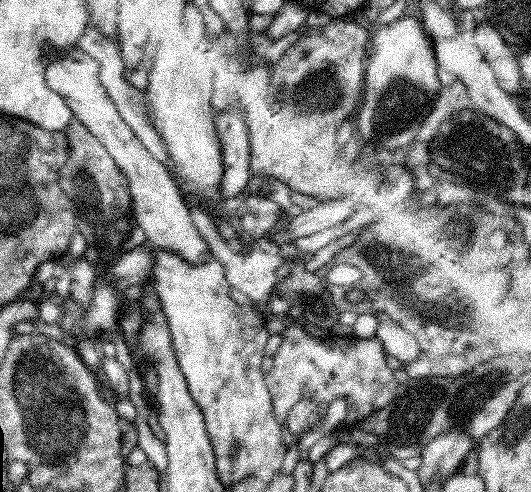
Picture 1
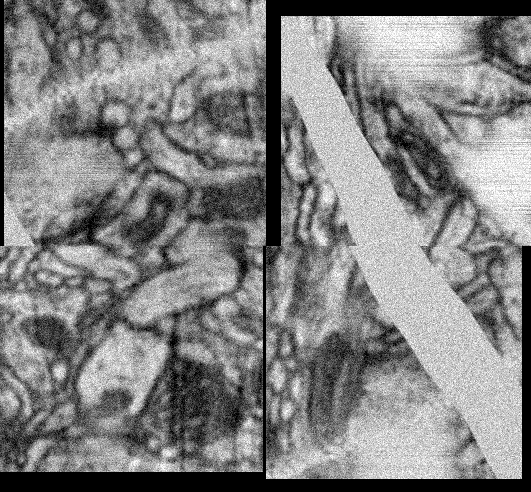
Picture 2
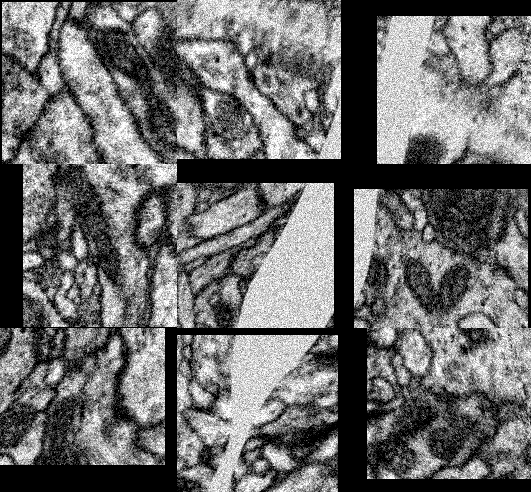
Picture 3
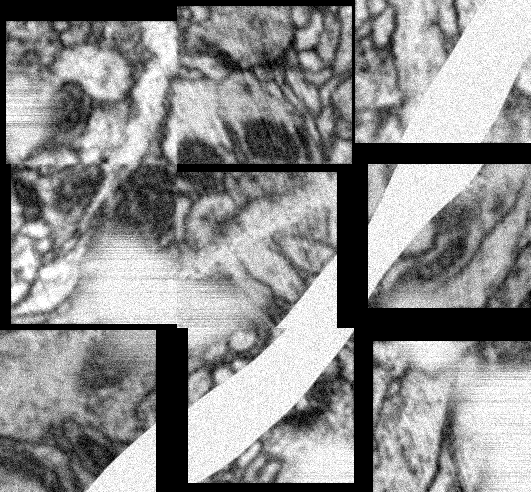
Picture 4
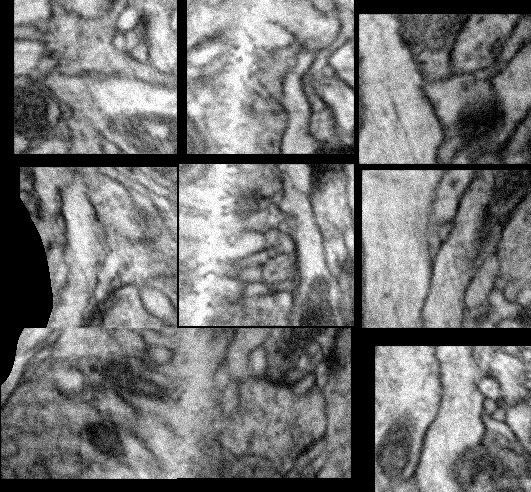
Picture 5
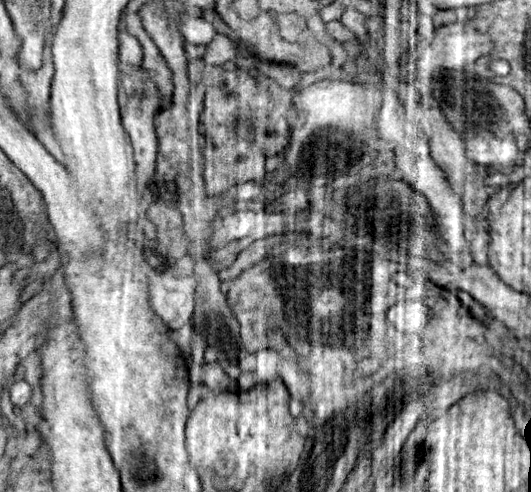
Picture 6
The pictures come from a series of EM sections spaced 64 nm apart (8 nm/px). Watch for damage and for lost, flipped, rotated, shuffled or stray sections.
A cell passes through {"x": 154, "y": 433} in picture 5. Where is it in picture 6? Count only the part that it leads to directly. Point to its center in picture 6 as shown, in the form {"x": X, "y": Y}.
{"x": 358, "y": 489}

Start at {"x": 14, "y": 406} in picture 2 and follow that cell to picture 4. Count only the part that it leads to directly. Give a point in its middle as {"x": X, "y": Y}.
{"x": 309, "y": 256}

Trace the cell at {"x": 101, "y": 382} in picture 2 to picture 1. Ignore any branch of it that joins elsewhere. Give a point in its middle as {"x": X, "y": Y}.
{"x": 403, "y": 80}

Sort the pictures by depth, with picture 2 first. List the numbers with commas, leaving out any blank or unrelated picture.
2, 3, 4, 1, 6, 5

